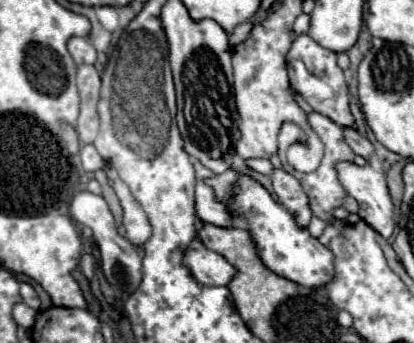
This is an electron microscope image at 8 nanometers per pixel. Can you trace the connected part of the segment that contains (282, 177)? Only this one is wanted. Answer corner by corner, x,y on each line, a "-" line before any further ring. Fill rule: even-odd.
283,168
273,170
271,180
273,180
273,190
275,190
279,202
295,216
297,224
305,228
309,224
309,220
313,218
313,214
309,208
309,198
303,192
299,180
295,176
291,176
289,172
285,172

